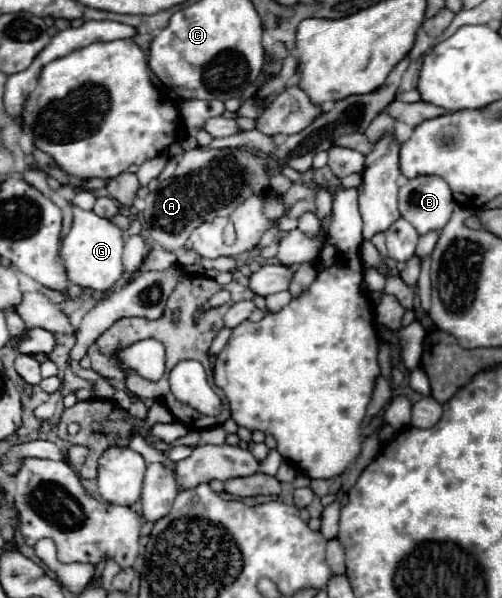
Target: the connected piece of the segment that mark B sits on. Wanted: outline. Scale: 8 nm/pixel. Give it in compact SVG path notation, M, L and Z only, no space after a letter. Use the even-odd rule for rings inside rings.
M418 176L398 192L398 208L418 234L442 230L454 212L454 198L440 176Z

